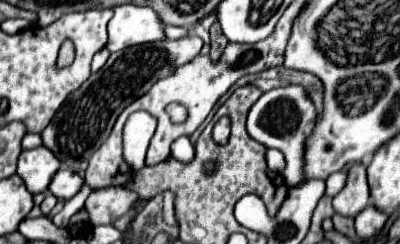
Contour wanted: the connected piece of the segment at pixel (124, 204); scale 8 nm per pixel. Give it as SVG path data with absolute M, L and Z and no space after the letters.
M118 186L92 192L86 200L86 210L90 216L88 226L94 228L100 224L108 224L108 226L114 224L120 216L124 216L134 206L138 198L140 196L134 194L132 190L118 188Z

